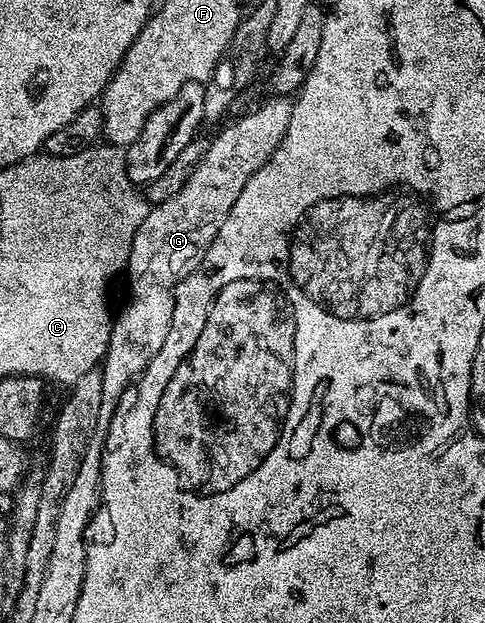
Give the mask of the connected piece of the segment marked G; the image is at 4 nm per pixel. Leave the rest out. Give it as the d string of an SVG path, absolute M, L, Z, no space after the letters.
M270 96L264 106L258 107L243 118L236 119L235 122L228 123L214 139L212 137L209 139L200 164L196 164L188 180L184 180L184 188L180 188L176 196L151 205L148 216L140 224L132 240L132 248L124 271L126 299L123 300L122 307L119 310L117 307L113 315L106 357L100 363L104 384L100 408L100 416L103 420L113 418L116 407L121 403L118 401L121 400L122 393L126 389L126 393L131 389L132 383L146 369L152 356L156 356L156 352L160 352L160 348L164 346L168 328L172 326L174 291L177 290L178 284L201 264L207 248L212 244L212 240L216 240L220 232L220 224L224 224L228 212L232 212L232 204L236 204L240 192L244 192L244 184L248 184L250 177L270 159L272 152L276 152L280 140L284 140L284 132L288 130L288 120L292 120L293 107L294 103L289 97Z

